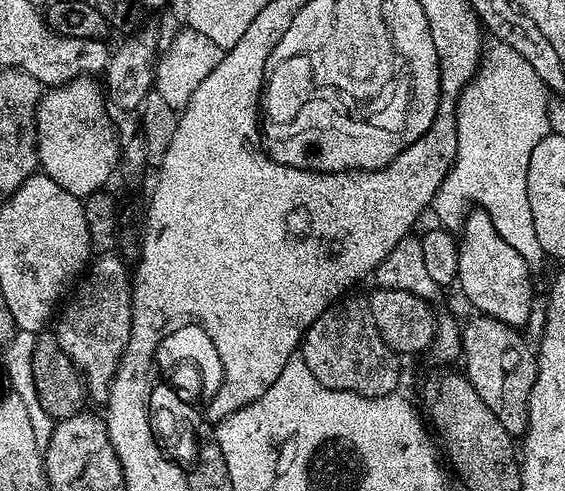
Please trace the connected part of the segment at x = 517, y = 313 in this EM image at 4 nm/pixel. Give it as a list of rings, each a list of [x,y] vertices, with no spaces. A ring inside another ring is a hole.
[[[482,210],[468,211],[458,237],[459,245],[459,278],[457,288],[475,307],[478,313],[493,316],[509,326],[522,329],[523,324],[531,320],[531,307],[535,304],[535,288],[531,285],[533,273],[530,266],[497,234],[497,226],[493,226],[493,218]]]

